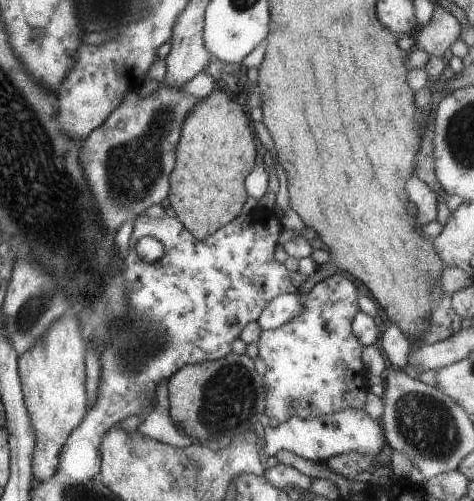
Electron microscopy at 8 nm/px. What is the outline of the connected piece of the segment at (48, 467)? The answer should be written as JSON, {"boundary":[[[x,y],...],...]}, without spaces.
{"boundary":[[[66,313],[54,319],[44,335],[40,335],[40,339],[17,358],[22,399],[36,441],[32,449],[31,471],[40,482],[54,475],[60,461],[60,448],[86,415],[86,345],[87,339],[82,339],[78,333],[74,315]]]}

